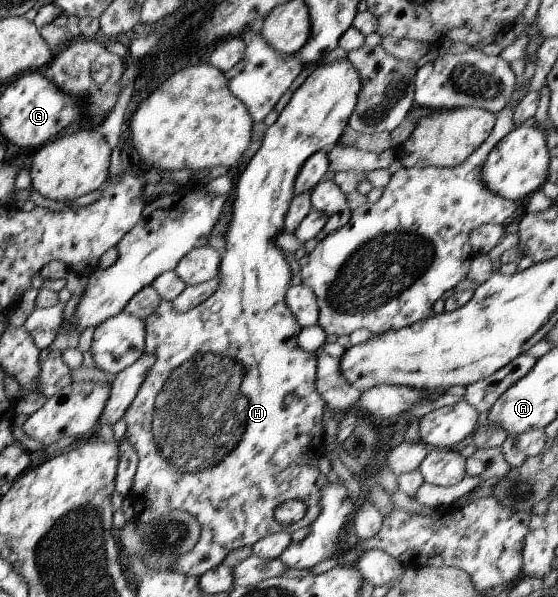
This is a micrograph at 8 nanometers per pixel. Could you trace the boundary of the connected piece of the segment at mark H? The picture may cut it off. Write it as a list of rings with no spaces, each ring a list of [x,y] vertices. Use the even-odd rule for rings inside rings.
[[[346,58],[324,63],[313,69],[301,85],[290,95],[288,103],[286,103],[282,111],[277,115],[274,123],[265,129],[264,137],[262,137],[258,151],[248,160],[248,163],[241,165],[239,170],[237,170],[238,173],[236,175],[238,175],[238,181],[236,181],[236,189],[234,189],[232,215],[223,235],[224,251],[222,251],[222,258],[220,258],[220,265],[218,265],[218,273],[216,276],[220,277],[220,283],[218,283],[216,291],[213,291],[212,295],[208,296],[208,299],[205,299],[196,307],[189,308],[188,311],[184,311],[181,315],[176,315],[170,303],[161,302],[158,303],[156,311],[152,311],[146,319],[143,319],[145,337],[143,352],[148,353],[148,355],[153,355],[154,363],[148,367],[148,373],[144,375],[144,381],[140,383],[134,399],[132,399],[122,416],[126,426],[123,438],[134,447],[136,457],[138,458],[130,492],[127,493],[126,497],[130,501],[130,505],[132,505],[132,518],[138,519],[142,523],[150,521],[157,514],[172,510],[185,511],[188,515],[192,515],[194,519],[197,519],[198,525],[200,526],[198,541],[196,541],[196,545],[188,553],[184,553],[184,555],[180,555],[180,557],[176,557],[172,561],[172,565],[170,565],[171,571],[178,571],[181,574],[198,577],[205,571],[214,569],[220,565],[222,559],[232,549],[246,546],[250,547],[261,537],[276,532],[285,531],[291,534],[296,529],[300,529],[300,527],[310,525],[320,513],[320,505],[318,505],[320,489],[316,487],[315,482],[318,473],[320,473],[317,462],[319,458],[322,458],[324,452],[322,415],[324,415],[325,403],[315,388],[315,354],[306,353],[306,351],[302,351],[296,345],[296,337],[298,337],[301,327],[290,311],[288,311],[288,307],[286,307],[286,302],[284,301],[286,291],[288,291],[288,287],[291,285],[290,266],[283,251],[276,247],[274,239],[276,239],[276,235],[282,232],[284,213],[286,213],[286,209],[288,209],[291,199],[294,196],[294,193],[292,193],[292,185],[294,185],[296,173],[298,173],[298,170],[302,167],[302,163],[310,155],[316,153],[318,150],[322,150],[323,147],[330,147],[338,142],[338,137],[342,135],[343,130],[347,126],[347,119],[352,113],[354,104],[356,103],[360,86],[358,71],[356,71],[356,68]],[[290,500],[304,503],[306,511],[304,511],[302,519],[299,519],[296,523],[290,525],[280,524],[274,519],[274,509],[282,502]]]

